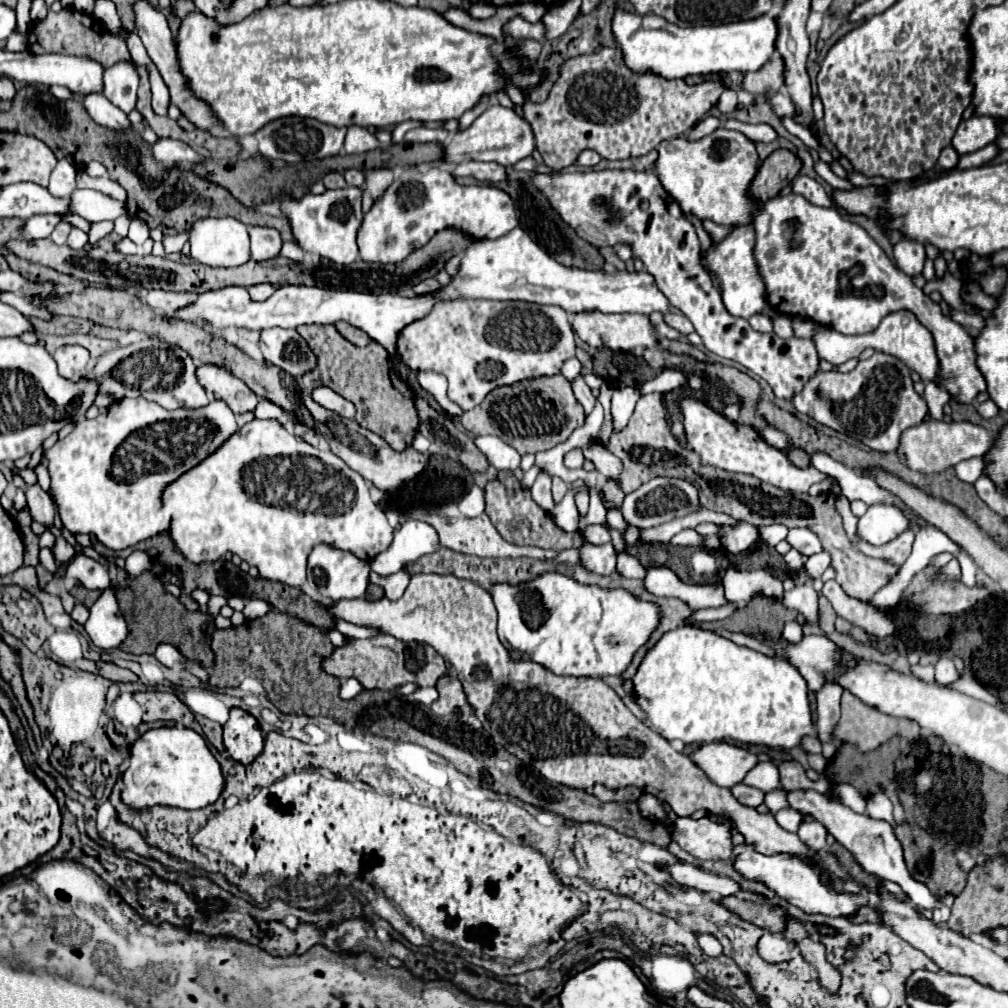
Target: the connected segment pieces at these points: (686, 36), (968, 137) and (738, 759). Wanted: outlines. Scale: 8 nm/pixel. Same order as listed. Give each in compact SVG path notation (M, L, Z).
M616 10L612 20L612 30L616 34L618 46L624 54L624 62L634 72L654 72L664 78L686 78L690 74L728 74L728 72L756 72L776 52L778 24L770 14L728 22L720 26L694 26L680 28L666 22L660 16L640 16Z
M970 116L968 120L960 122L952 138L952 146L956 148L958 154L970 154L996 142L1000 134L1002 134L1002 122L998 118Z
M712 742L698 748L692 760L706 772L706 776L718 784L732 788L732 784L740 784L744 776L758 764L758 756L742 750L738 746L730 746L726 742Z

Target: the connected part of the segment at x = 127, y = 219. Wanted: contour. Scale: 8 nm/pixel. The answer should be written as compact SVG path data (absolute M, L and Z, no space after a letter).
M124 214L118 217L114 221L113 232L120 237L127 236L130 223L131 223L131 217L128 214Z

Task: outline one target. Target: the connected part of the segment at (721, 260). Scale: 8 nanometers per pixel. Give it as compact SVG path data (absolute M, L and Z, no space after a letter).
M736 226L724 240L712 242L710 248L706 250L704 256L700 256L702 268L716 276L722 288L722 300L726 310L732 316L740 318L750 318L754 314L760 314L766 306L766 292L764 292L764 278L760 276L760 268L756 264L754 256L754 246L756 246L756 232L752 226Z

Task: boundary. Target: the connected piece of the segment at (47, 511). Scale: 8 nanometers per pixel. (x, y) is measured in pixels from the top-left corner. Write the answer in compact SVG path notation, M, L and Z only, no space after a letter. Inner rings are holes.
M38 484L26 488L26 500L32 514L32 520L50 526L54 522L54 508L48 492L44 492Z

